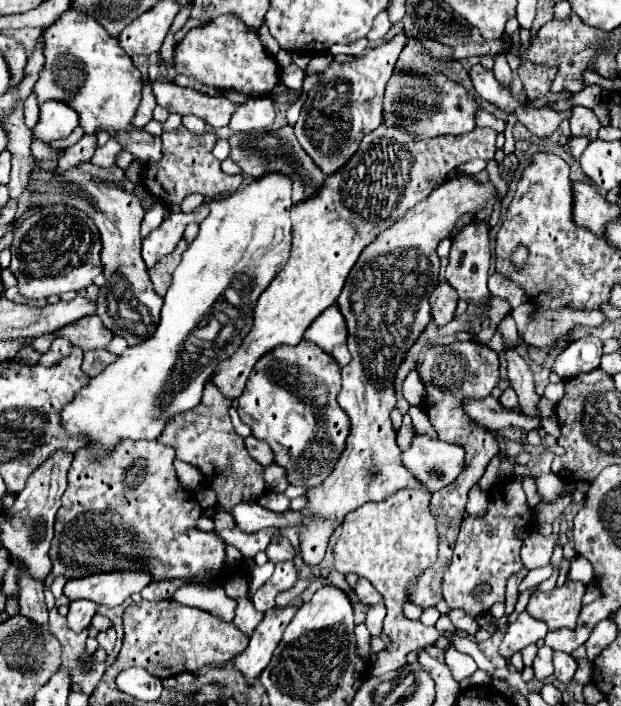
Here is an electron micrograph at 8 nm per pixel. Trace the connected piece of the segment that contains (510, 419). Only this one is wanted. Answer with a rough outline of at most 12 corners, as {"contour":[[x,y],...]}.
{"contour":[[493,396],[465,400],[465,414],[489,430],[539,428]]}

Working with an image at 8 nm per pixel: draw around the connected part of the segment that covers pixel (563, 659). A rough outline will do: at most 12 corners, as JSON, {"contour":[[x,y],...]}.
{"contour":[[565,652],[553,654],[555,678],[567,684],[577,664]]}

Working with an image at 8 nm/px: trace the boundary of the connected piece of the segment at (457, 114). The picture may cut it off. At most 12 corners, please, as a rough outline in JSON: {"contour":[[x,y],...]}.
{"contour":[[393,74],[383,118],[417,136],[475,128],[479,104],[443,74]]}

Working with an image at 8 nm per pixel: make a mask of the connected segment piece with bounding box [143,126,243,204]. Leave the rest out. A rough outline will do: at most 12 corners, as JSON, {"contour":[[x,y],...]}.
{"contour":[[163,132],[143,184],[167,204],[241,186],[211,154],[215,134]]}

